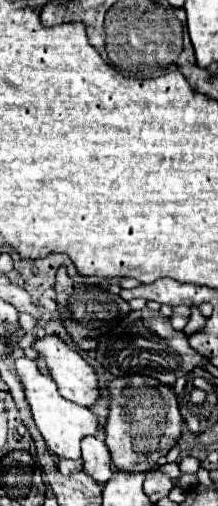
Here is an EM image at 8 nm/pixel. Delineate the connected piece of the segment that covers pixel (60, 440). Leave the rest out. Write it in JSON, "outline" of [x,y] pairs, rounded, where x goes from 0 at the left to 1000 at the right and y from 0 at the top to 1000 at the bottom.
{"outline":[[[119,704],[73,711],[73,731],[92,751],[110,755],[110,775],[119,775],[119,791],[147,806],[147,822],[156,834],[174,842],[174,850],[193,854],[211,881],[229,893],[248,893],[275,905],[321,905],[321,909],[358,909],[367,897],[367,874],[394,862],[440,862],[450,858],[450,826],[404,810],[376,806],[339,794],[303,794],[266,771],[257,771],[257,755],[229,739],[193,739],[165,711],[138,711]]]}

